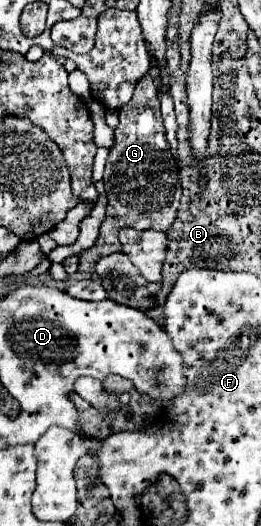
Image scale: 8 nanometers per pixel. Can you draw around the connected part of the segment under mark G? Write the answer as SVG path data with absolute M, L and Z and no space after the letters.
M144 75L134 89L132 99L118 109L120 123L114 129L114 145L110 149L110 157L106 161L104 171L104 189L108 197L106 217L100 225L98 241L80 253L80 271L94 273L96 257L120 251L118 229L134 227L134 229L156 229L168 231L172 225L180 197L180 177L178 165L172 157L170 143L164 135L164 125L160 117L160 101L156 97L156 85L150 75Z

